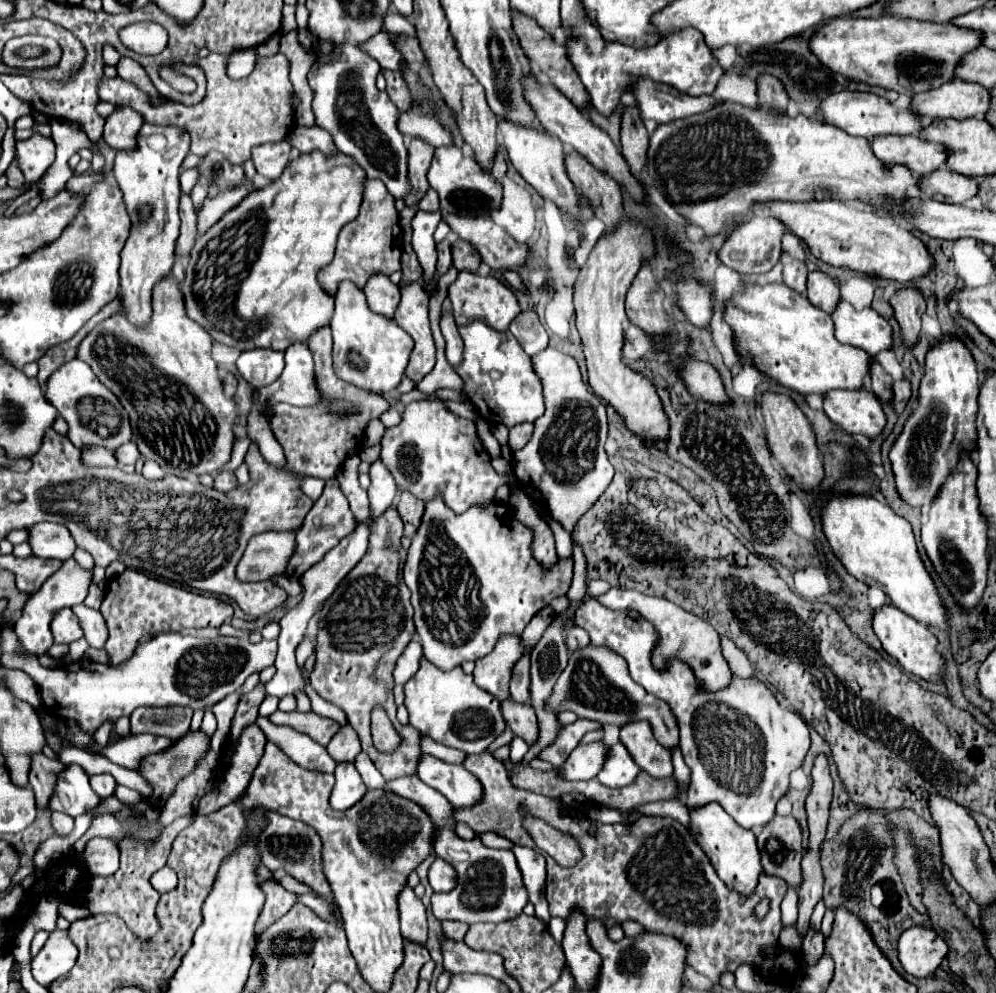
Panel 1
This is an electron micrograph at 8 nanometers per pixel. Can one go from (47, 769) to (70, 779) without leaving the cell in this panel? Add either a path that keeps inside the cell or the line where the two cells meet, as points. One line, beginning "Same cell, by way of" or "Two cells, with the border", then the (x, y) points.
Two cells, with the border (50, 809), (49, 802), (51, 801), (51, 796), (53, 796), (55, 786), (57, 785), (58, 775), (62, 771), (66, 770), (66, 765)

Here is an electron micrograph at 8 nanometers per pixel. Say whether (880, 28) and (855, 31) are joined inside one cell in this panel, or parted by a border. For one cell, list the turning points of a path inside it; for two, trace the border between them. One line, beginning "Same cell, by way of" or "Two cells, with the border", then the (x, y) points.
Same cell, by way of (867, 27)

